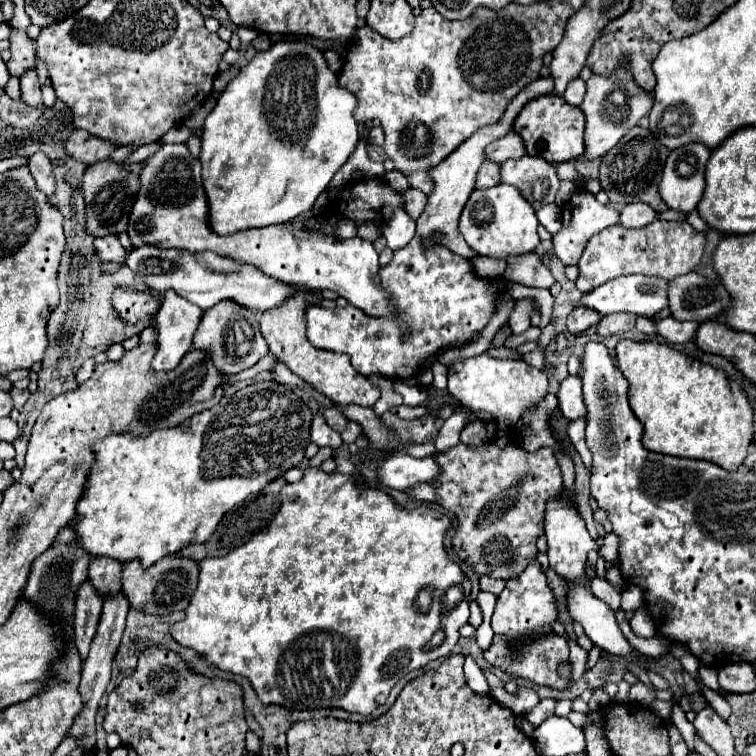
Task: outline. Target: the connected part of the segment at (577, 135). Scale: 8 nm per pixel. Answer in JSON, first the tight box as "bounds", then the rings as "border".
{"bounds":[514,94,584,164],"border":[[[548,94],[538,96],[528,102],[514,120],[514,132],[524,140],[528,156],[540,156],[546,162],[558,164],[566,160],[576,160],[578,154],[584,154],[584,114],[580,108],[568,106],[562,96]]]}

